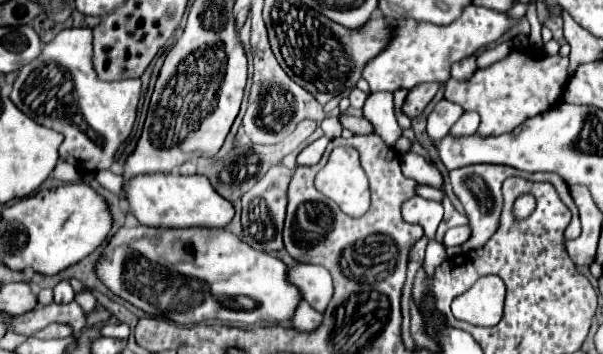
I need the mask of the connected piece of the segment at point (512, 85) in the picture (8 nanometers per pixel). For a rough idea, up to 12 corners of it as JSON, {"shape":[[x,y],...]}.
{"shape":[[529,45],[445,81],[445,99],[501,135],[545,113],[567,85],[567,57]]}

